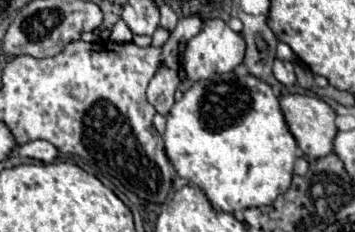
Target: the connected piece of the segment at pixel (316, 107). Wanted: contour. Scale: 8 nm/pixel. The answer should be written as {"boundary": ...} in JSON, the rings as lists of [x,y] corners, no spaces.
{"boundary":[[[282,94],[280,96],[280,110],[284,114],[288,130],[292,132],[298,146],[302,148],[302,152],[308,158],[322,158],[332,152],[332,140],[338,132],[338,128],[334,124],[336,112],[324,100],[320,100],[316,96],[308,96],[308,94]]]}

